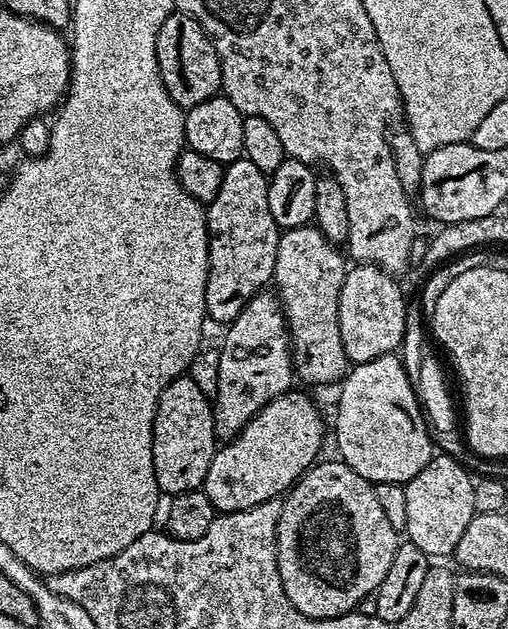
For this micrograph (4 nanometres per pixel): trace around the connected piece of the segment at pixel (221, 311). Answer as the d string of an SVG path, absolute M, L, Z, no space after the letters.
M243 156L226 166L216 200L205 207L210 267L204 300L206 316L211 323L234 322L248 300L271 285L280 231L268 209L269 187L268 176Z

